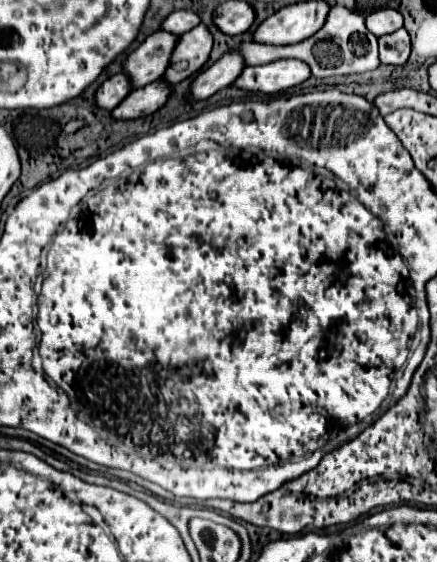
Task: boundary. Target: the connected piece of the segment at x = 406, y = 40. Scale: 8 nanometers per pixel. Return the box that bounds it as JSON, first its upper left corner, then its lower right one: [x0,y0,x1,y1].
[380,27,410,65]

